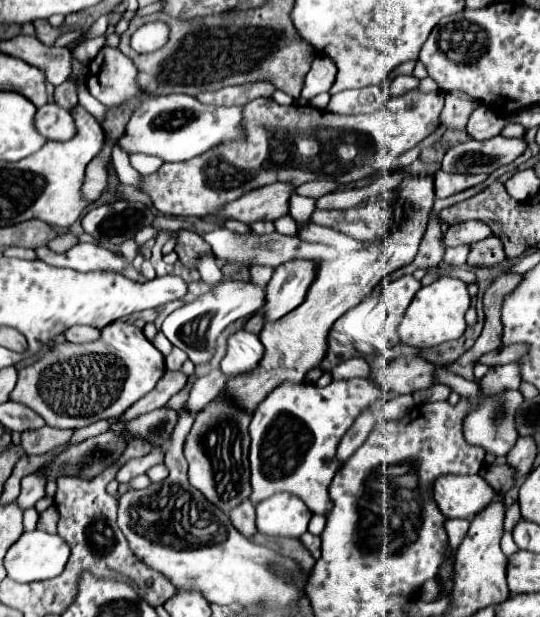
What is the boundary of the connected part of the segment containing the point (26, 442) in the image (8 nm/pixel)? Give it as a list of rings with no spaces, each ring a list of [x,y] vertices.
[[[41,427],[21,433],[21,445],[27,455],[43,455],[47,451],[53,451],[55,447],[67,445],[71,439],[71,429],[55,429],[55,427]]]

